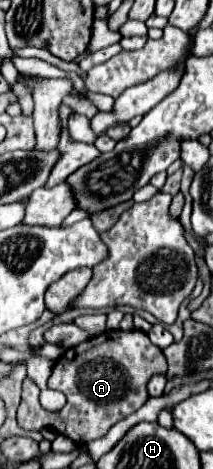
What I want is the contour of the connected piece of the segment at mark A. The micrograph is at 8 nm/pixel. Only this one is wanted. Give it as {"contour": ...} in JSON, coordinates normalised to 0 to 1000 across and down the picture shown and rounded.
{"contour":[[[502,704],[465,716],[418,721],[408,729],[380,729],[352,742],[305,746],[296,759],[258,772],[221,823],[315,844],[315,861],[286,874],[211,874],[183,861],[174,819],[117,806],[108,853],[80,878],[89,908],[117,917],[239,913],[333,934],[352,947],[484,934],[531,904],[596,891],[690,857],[690,810],[718,797],[765,797],[775,789],[784,772],[765,763],[765,751],[728,733],[709,733],[681,708]]]}

